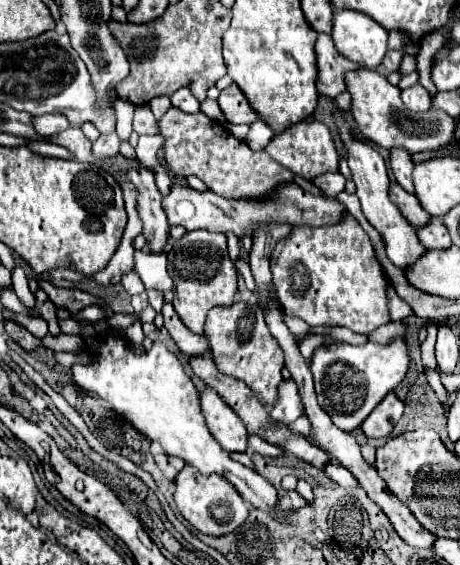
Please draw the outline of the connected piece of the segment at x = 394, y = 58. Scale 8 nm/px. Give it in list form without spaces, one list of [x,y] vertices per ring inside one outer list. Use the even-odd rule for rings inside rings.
[[[390,50],[388,54],[386,54],[386,58],[382,60],[382,64],[376,68],[376,72],[378,74],[382,74],[382,76],[388,76],[390,72],[394,72],[394,70],[398,70],[400,68],[400,62],[402,62],[402,52],[400,50]]]

